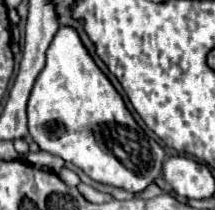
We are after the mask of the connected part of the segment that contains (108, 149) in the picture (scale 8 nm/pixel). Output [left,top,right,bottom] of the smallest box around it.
[27,27,163,193]

